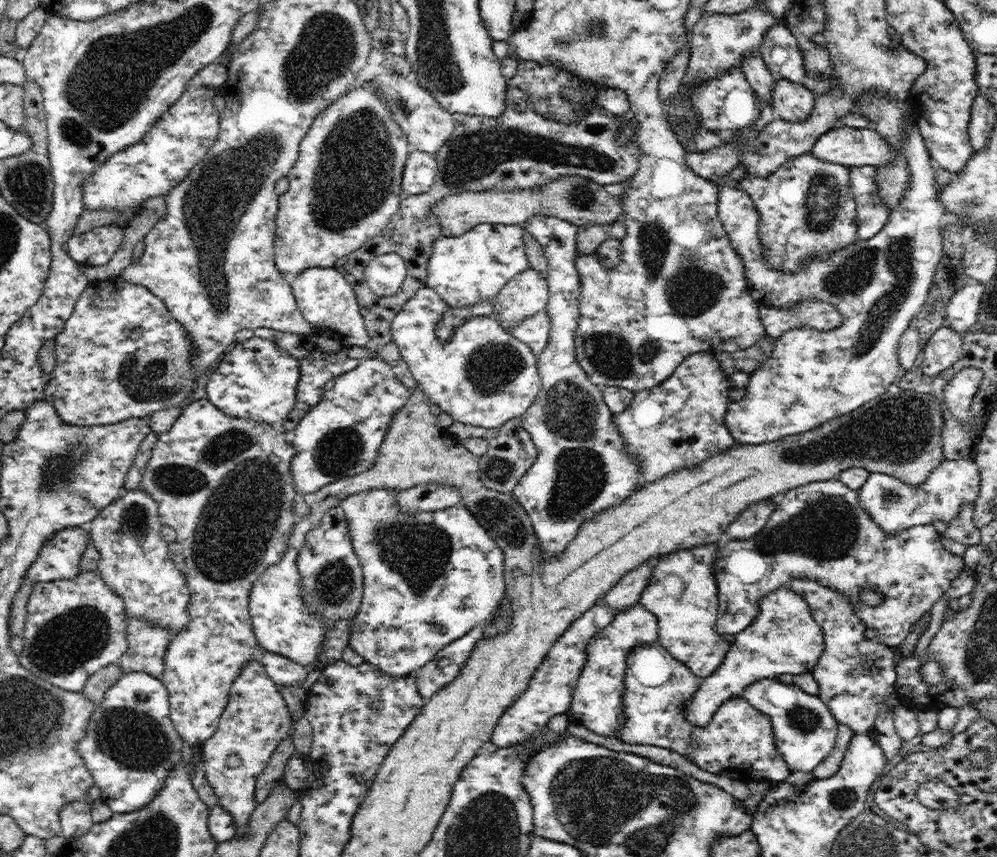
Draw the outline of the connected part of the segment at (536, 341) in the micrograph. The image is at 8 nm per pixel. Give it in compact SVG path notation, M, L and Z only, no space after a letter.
M537 313L536 315L527 317L525 320L522 320L522 323L518 326L512 328L512 335L525 343L536 357L540 357L542 352L547 348L549 344L549 332L550 332L550 318L545 313Z

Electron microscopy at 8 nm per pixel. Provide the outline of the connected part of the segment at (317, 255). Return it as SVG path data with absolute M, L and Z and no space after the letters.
M369 82L352 87L320 112L299 144L298 160L286 176L289 188L278 198L273 242L278 271L298 277L307 268L330 268L338 259L382 234L400 206L402 172L410 151L408 146L406 135L392 119L384 97Z

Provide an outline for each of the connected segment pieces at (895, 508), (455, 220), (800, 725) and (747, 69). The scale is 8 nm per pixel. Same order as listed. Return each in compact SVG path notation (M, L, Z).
M973 458L943 459L918 486L910 486L884 472L873 472L857 493L861 507L868 512L874 522L886 534L898 534L912 526L932 524L936 520L948 524L956 518L962 504L976 502L980 494L980 473Z
M568 175L556 178L549 183L515 191L490 189L481 191L466 191L449 194L442 197L432 208L431 212L438 219L441 234L458 237L468 232L480 223L516 224L524 226L526 220L534 214L555 216L579 226L594 226L610 224L623 214L623 204L618 196L606 191L604 185L578 175Z
M776 678L757 680L743 690L742 696L763 715L770 717L776 751L791 772L811 773L830 755L839 722L818 695L806 694L796 684L783 683Z
M758 50L750 53L750 56L743 56L741 69L747 82L761 100L771 104L770 100L775 86L775 79L766 67L762 53Z

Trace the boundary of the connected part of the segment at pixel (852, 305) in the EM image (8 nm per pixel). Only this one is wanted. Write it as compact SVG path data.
M910 110L912 119L905 120L901 134L902 156L910 171L910 180L898 206L891 210L886 224L867 241L855 240L852 244L831 252L829 255L813 256L799 271L778 271L766 263L762 255L762 243L758 237L758 209L750 195L738 181L716 177L712 180L718 187L717 213L726 231L731 248L741 257L745 268L747 294L759 306L776 309L794 309L807 299L822 301L834 306L842 316L838 328L827 331L791 328L778 338L775 350L753 373L741 400L731 401L725 415L725 426L734 440L742 444L760 444L780 440L792 434L818 428L834 416L850 414L872 398L884 394L890 384L897 382L903 373L899 363L898 348L904 331L913 324L928 299L936 266L942 258L943 232L940 219L944 216L944 203L938 199L940 186L934 179L935 170L930 165L930 151Z

